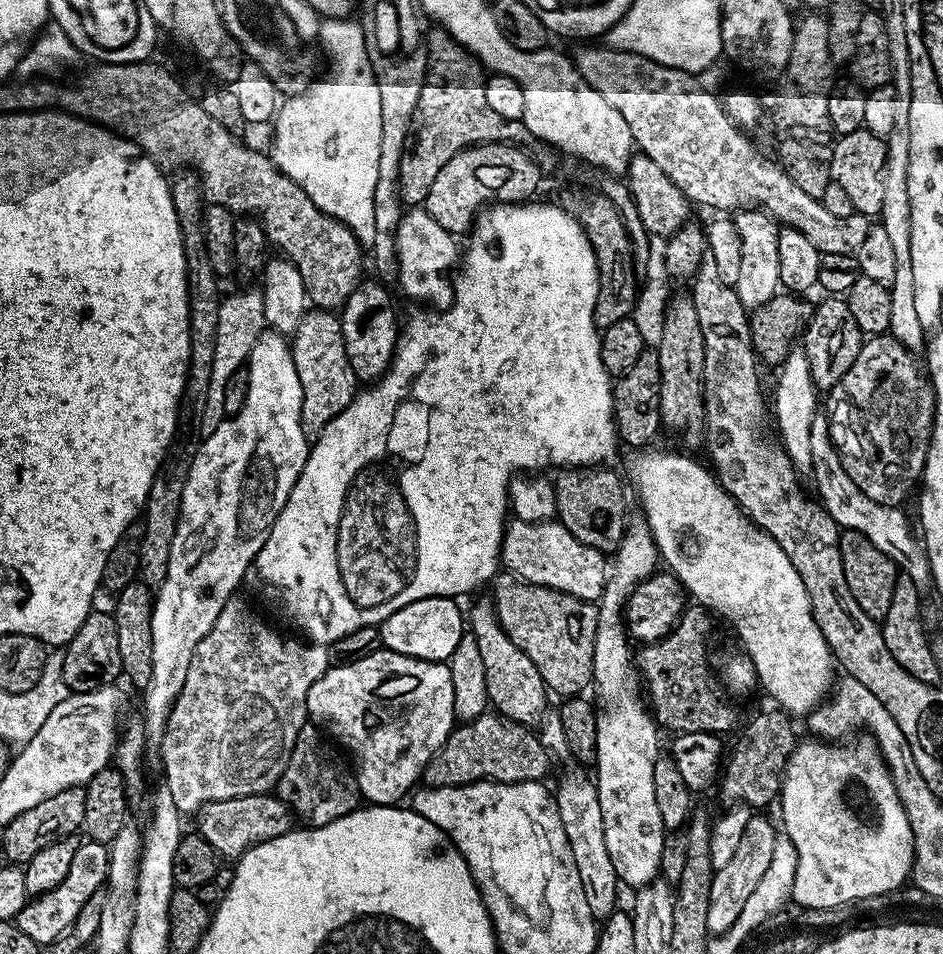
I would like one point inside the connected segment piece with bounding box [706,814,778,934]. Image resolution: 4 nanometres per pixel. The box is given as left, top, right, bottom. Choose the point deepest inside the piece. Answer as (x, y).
(732, 884)

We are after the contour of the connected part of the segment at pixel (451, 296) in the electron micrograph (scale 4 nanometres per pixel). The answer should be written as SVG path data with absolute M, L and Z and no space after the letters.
M412 206L403 213L396 232L396 267L400 288L412 302L423 302L436 310L443 310L452 305L456 298L453 277L448 271L458 264L457 237L442 230L434 218L422 206Z

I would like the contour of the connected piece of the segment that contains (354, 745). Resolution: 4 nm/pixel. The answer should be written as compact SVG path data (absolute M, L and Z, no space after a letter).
M387 650L371 652L366 658L349 664L337 663L329 667L322 678L310 686L308 714L311 723L329 733L332 731L352 751L356 759L354 771L361 797L372 806L392 806L403 801L400 799L404 795L407 797L417 787L423 777L424 767L444 745L457 723L454 714L454 686L450 686L447 663L419 660Z

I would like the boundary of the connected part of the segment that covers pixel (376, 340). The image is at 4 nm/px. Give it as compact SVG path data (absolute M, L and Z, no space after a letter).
M365 279L350 294L350 298L339 309L342 338L346 346L346 358L354 370L357 381L375 382L384 375L392 356L396 353L398 339L398 320L392 296L380 284Z

